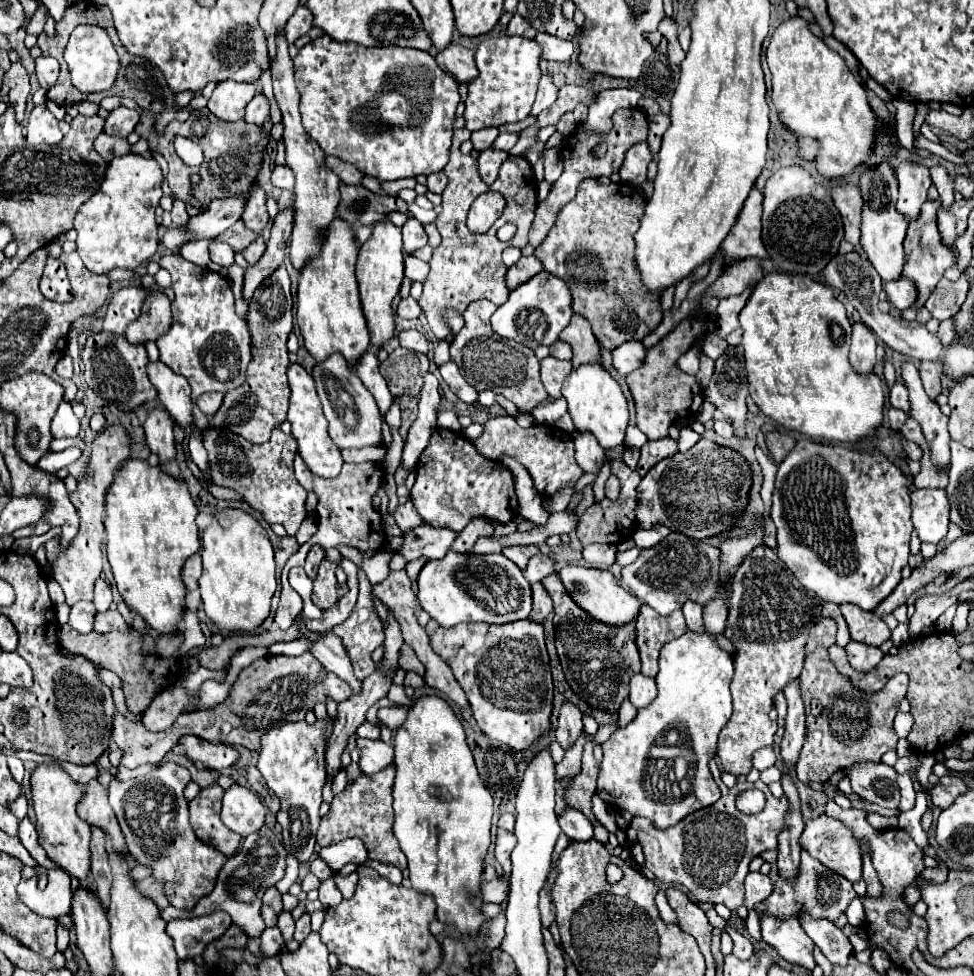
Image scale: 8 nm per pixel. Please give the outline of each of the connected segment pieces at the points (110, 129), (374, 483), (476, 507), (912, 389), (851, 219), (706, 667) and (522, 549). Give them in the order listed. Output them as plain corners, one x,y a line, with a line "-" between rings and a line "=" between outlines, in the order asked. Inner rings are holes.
118,107
110,111
110,117
106,119
106,125
104,125
104,133
116,135
116,137
128,137
134,131
138,119
140,119
140,113
136,109
=
296,455
294,471
296,471
298,483
306,491
314,491
318,495
318,507
316,507
316,513
318,513
318,533
308,543
304,543
288,559
286,567
282,569
282,585
286,585
286,577
288,577
288,571
292,567
304,565
304,559
306,559
308,551
314,545
320,545
322,549
328,549
328,547
336,547
338,543
342,543
342,545
348,545
348,547
356,547
358,551
378,551
378,549
382,549
382,545
384,545
382,517
372,507
372,497
378,491
378,487
382,485
384,471
376,463
344,465
344,469
340,471
338,477
334,477
334,479
320,479
318,475
308,471
306,463
302,461
302,457
-
372,531
374,531
374,535
372,535
=
446,429
432,431
430,443
418,459
412,503
422,515
422,521
452,531
462,531
476,517
508,523
518,515
518,499
510,471
500,461
488,461
478,455
468,439
=
912,363
902,365
902,379
908,389
910,417
916,419
922,427
922,433
930,447
930,461
938,471
944,471
950,465
948,417
942,415
940,407
934,401
926,399
918,369
=
852,185
836,187
832,191
832,201
834,201
834,205
840,211
842,221
844,221
844,233
846,233
844,239
854,245
854,253
862,255
862,247
860,247
860,215
862,215
864,199
860,195
860,189
852,187
=
716,599
704,607
704,623
706,633
694,635
686,631
682,637
666,643
660,651
660,671
656,675
658,697
650,707
638,711
636,719
624,727
616,729
606,743
602,743
604,759
598,777
596,793
614,809
614,811
630,811
634,817
648,817
656,827
670,827
684,819
686,815
716,803
720,797
720,789
714,783
708,761
716,755
716,741
722,727
728,723
732,715
732,699
730,699
730,681
732,681
732,657
722,651
714,643
714,633
722,633
728,617
728,601
=
516,545
516,547
506,547
506,549
504,549
504,555
506,555
510,561
514,561
522,571
526,569
530,557
534,557
534,555
538,555
538,553
540,553
538,545

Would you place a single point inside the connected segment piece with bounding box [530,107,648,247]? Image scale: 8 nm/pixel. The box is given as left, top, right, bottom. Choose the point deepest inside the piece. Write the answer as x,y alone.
591,155

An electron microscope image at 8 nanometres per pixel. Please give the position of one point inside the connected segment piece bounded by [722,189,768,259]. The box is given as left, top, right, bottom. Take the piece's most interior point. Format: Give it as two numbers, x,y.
744,240

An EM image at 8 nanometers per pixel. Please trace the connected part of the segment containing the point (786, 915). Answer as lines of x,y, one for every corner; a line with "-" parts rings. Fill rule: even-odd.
806,851
800,855
800,871
796,881
784,881
779,875
772,895
764,901
764,913
772,915
780,921
784,919
798,919
802,913
808,913
812,919
826,919
826,921
836,921
850,905
850,901
856,897
856,891
852,889
852,883
844,879
842,875
830,871
828,867
822,867
816,859
812,859

